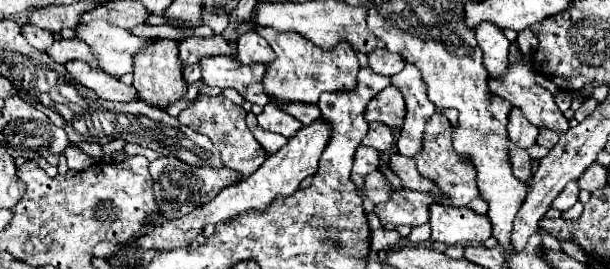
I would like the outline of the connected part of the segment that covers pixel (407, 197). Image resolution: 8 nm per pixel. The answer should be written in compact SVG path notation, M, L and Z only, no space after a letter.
M391 184L390 186L392 188L392 196L388 199L388 203L374 207L374 213L378 215L378 219L380 219L382 225L408 225L408 227L418 227L418 225L428 223L428 209L430 209L430 205L432 203L440 203L440 201L436 201L436 197L432 197L432 193L416 193L416 191L411 191L404 186L401 187L402 191L398 193Z

